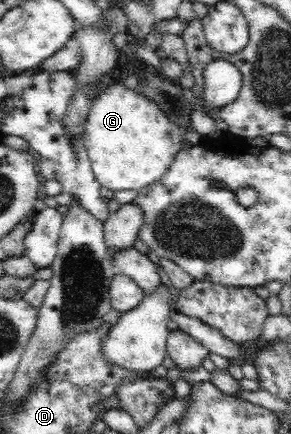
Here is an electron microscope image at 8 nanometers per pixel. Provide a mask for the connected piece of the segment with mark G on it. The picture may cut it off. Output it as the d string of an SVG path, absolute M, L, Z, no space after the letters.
M116 82L99 90L84 123L82 138L95 179L101 187L116 193L127 189L138 191L161 178L167 172L167 168L171 166L175 154L179 152L181 142L188 137L182 129L171 122L155 101L151 101L147 95L143 95L135 89L128 88L124 82Z

